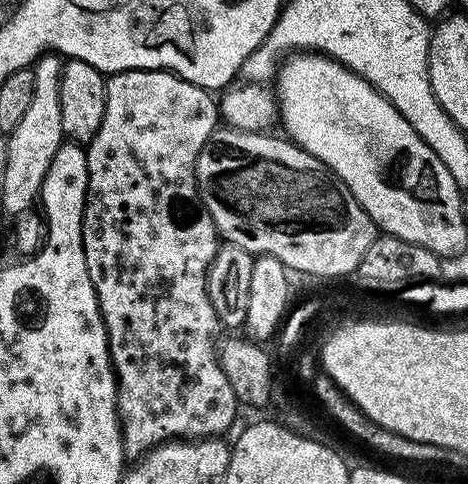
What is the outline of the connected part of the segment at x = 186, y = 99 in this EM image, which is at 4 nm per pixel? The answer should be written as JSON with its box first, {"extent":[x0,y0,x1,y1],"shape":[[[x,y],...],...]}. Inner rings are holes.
{"extent":[82,70,238,460],"shape":[[[122,70],[119,74],[111,75],[111,77],[107,79],[107,84],[106,112],[102,116],[102,124],[98,128],[94,140],[87,143],[86,146],[86,153],[88,155],[88,203],[84,206],[82,240],[84,241],[84,251],[86,252],[86,268],[90,272],[90,280],[94,284],[94,292],[96,293],[96,299],[100,305],[100,315],[104,321],[106,332],[108,333],[108,351],[112,357],[112,371],[116,374],[116,411],[120,417],[120,434],[124,437],[124,452],[129,459],[135,460],[143,458],[144,455],[148,454],[154,447],[162,446],[165,442],[199,440],[201,438],[215,438],[223,435],[223,430],[230,429],[232,421],[236,418],[236,409],[238,409],[236,393],[234,392],[234,388],[230,388],[230,380],[226,380],[226,372],[222,372],[220,359],[218,357],[218,337],[216,338],[216,333],[221,333],[222,327],[212,307],[210,296],[208,295],[208,269],[214,260],[217,250],[220,249],[222,242],[217,235],[214,220],[210,220],[210,212],[206,212],[204,207],[200,205],[200,193],[196,187],[196,161],[198,160],[198,152],[202,152],[202,148],[210,141],[212,133],[218,128],[218,102],[209,91],[203,90],[200,86],[190,84],[185,78],[179,78],[179,76],[172,73],[171,70]]]}

